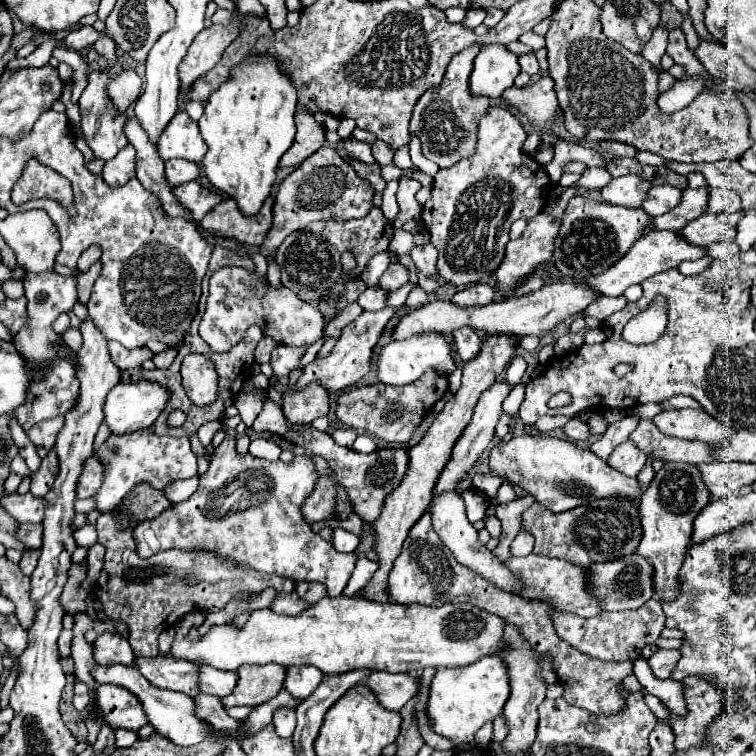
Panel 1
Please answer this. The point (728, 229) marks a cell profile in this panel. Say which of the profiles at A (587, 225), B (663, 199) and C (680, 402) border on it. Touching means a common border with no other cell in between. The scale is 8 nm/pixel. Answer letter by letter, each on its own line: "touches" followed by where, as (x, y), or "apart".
A: apart
B: apart
C: apart

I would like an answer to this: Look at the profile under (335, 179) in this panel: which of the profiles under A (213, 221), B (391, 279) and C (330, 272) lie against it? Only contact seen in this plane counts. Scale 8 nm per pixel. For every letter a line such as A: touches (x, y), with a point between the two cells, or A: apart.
A: touches (272, 221)
B: apart
C: touches (321, 219)

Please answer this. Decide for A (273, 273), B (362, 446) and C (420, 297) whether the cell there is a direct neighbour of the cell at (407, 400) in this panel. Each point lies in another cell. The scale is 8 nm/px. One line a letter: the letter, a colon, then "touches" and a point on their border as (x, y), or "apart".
A: apart
B: touches (369, 436)
C: apart

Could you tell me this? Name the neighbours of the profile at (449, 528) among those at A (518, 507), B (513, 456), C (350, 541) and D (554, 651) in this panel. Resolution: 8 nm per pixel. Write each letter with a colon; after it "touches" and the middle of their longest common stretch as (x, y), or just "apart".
A: touches (497, 557)
B: apart
C: apart
D: touches (463, 564)

